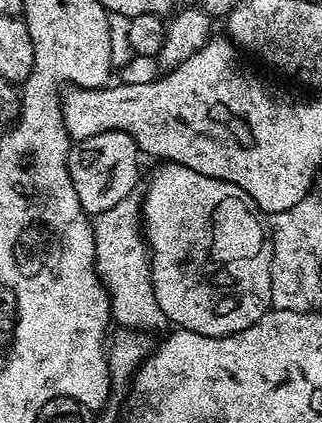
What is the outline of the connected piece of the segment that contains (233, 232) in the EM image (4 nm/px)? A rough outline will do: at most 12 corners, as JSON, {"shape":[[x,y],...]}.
{"shape":[[163,162],[141,196],[172,325],[231,336],[271,308],[249,194]]}

